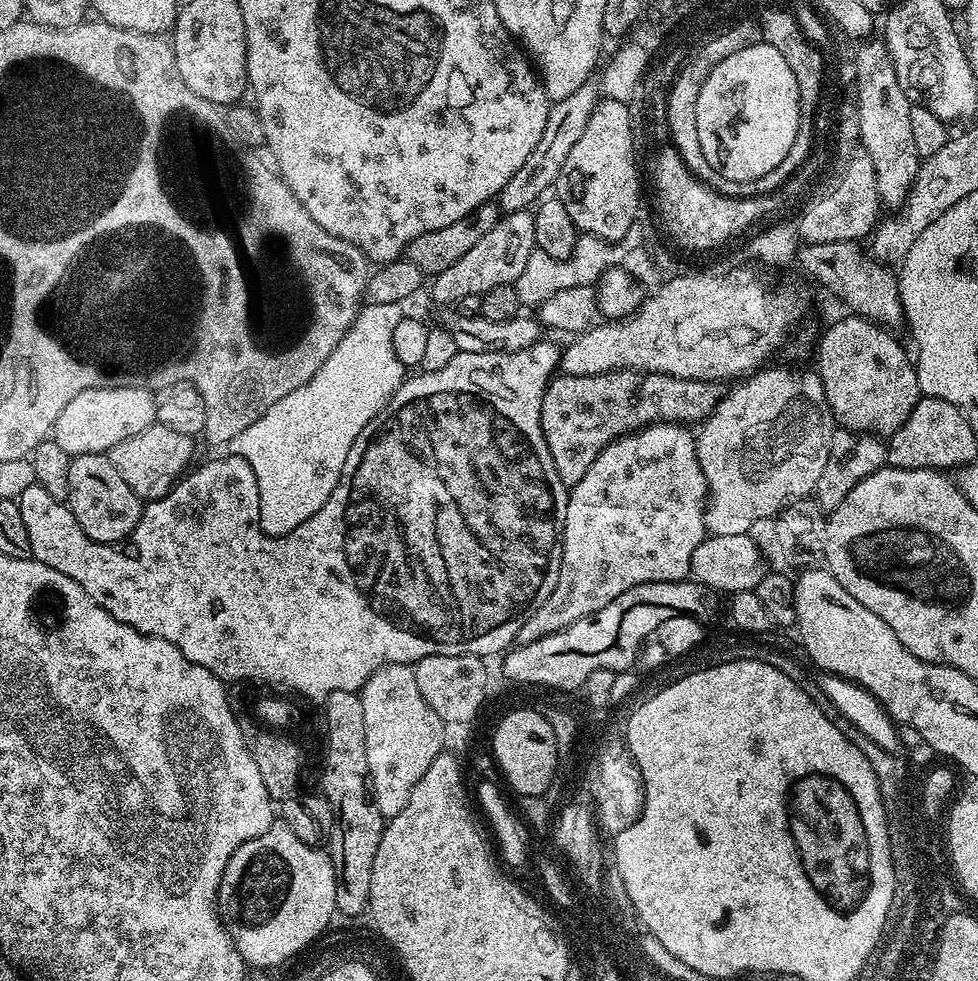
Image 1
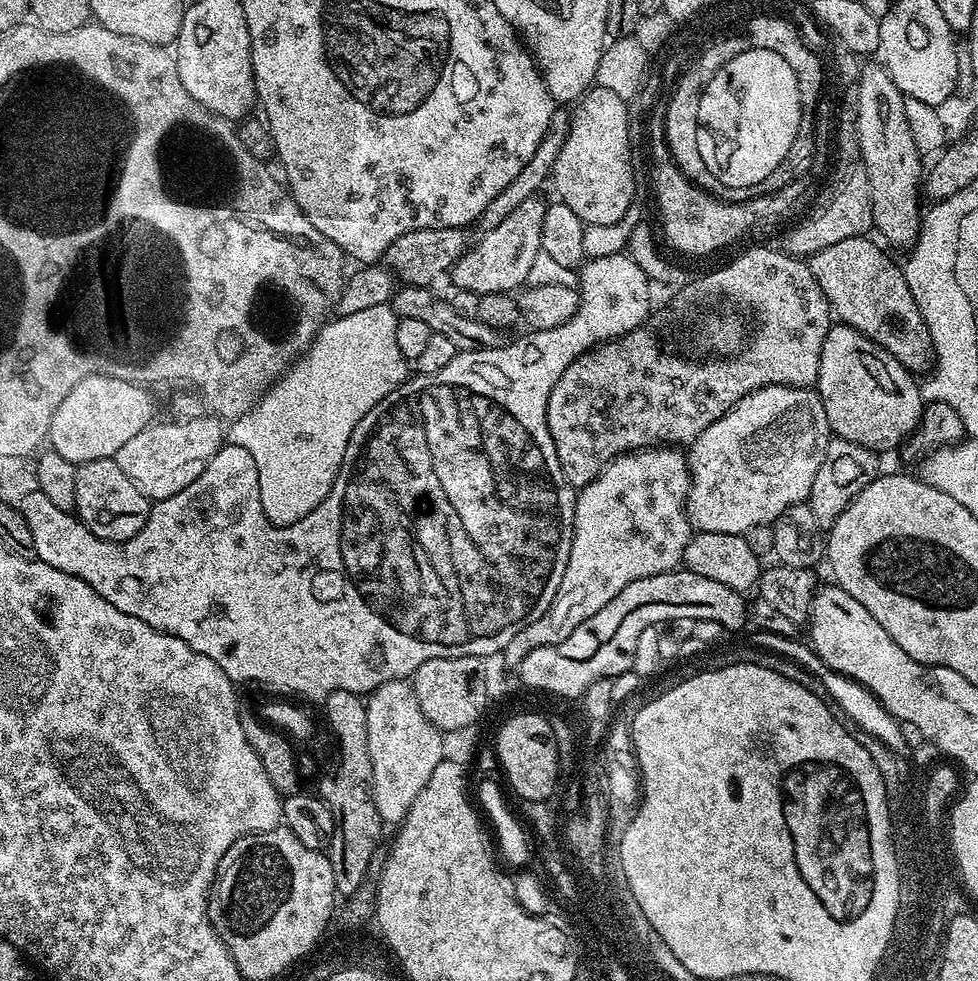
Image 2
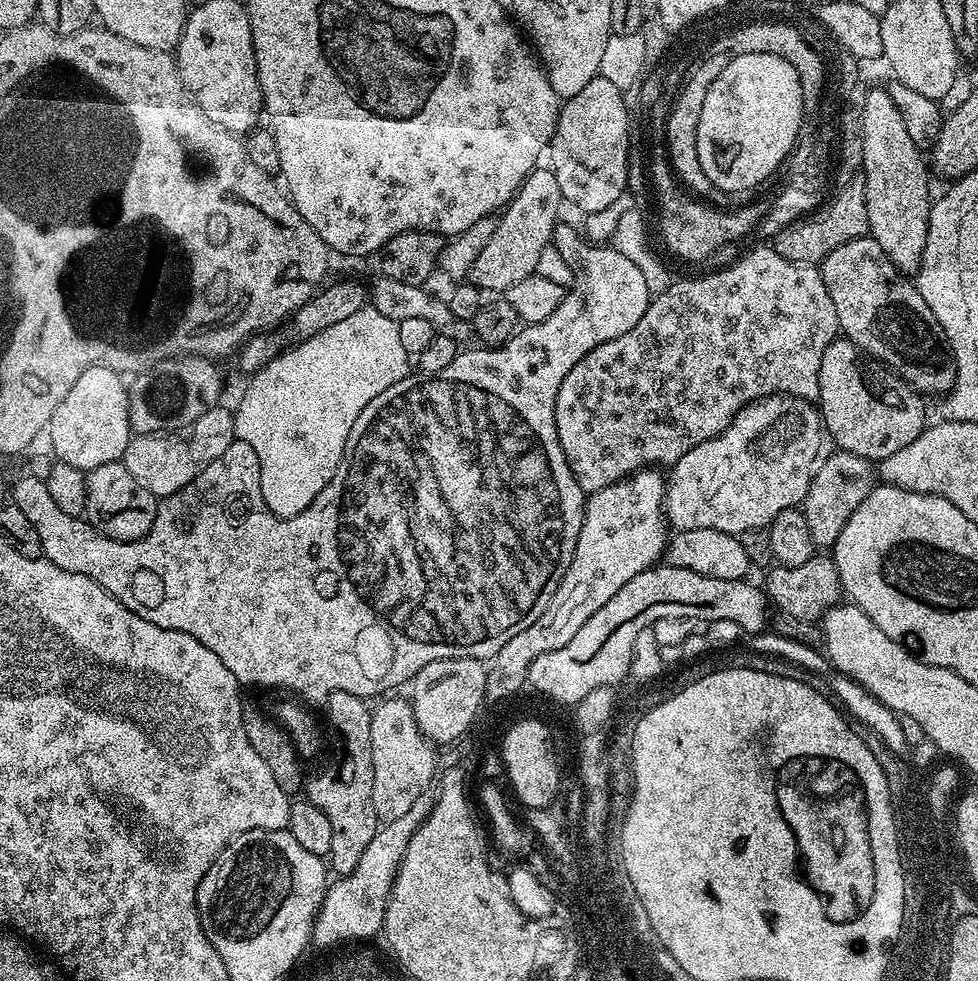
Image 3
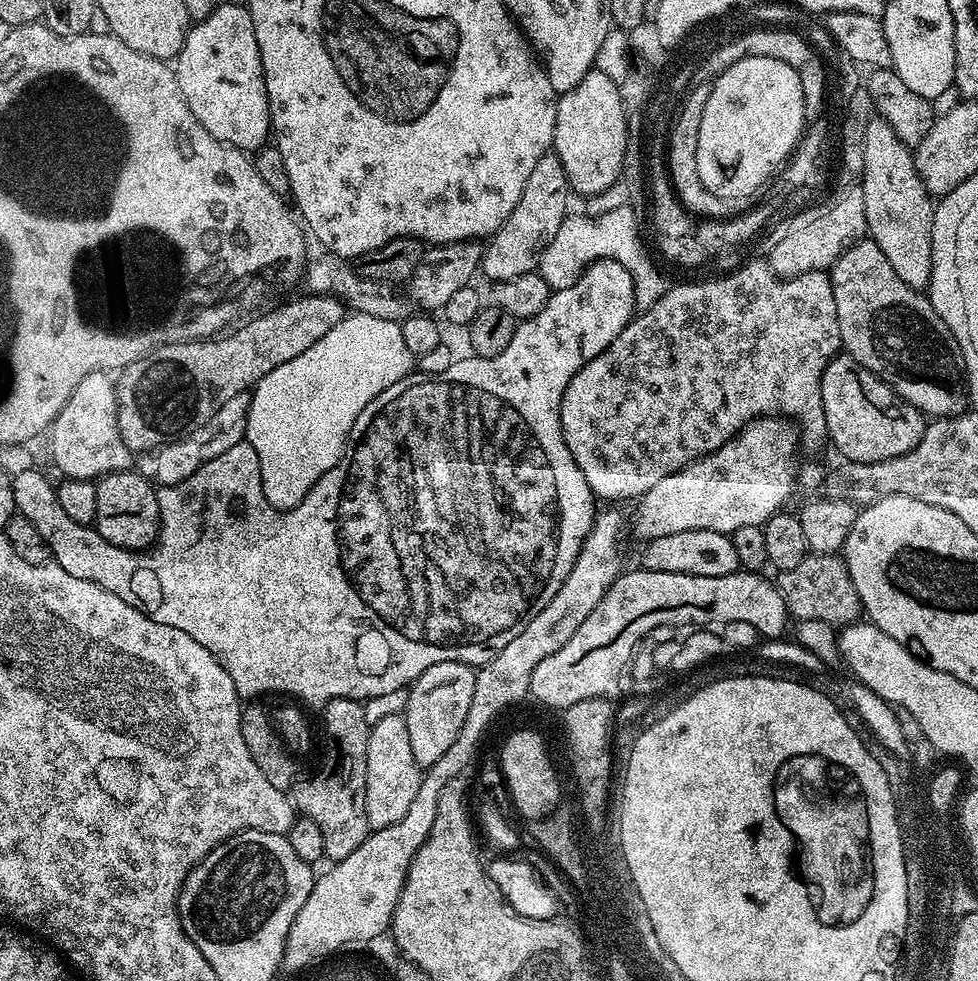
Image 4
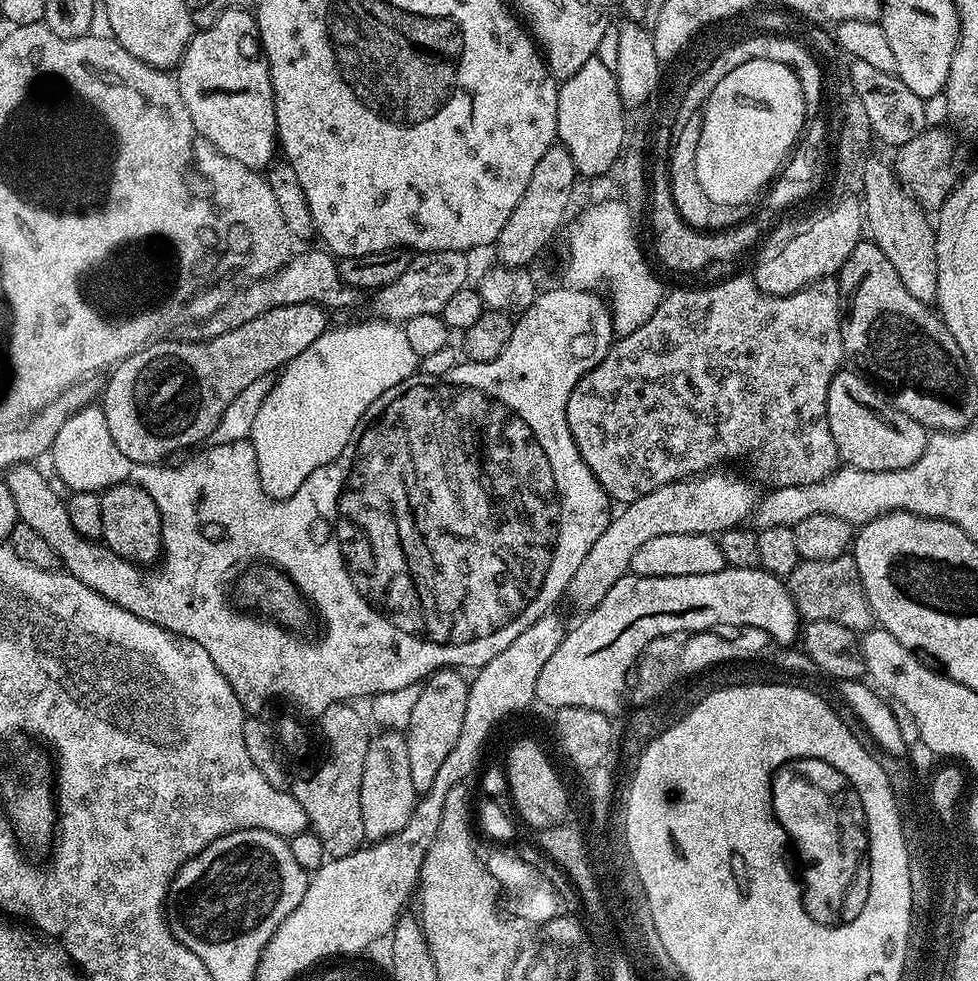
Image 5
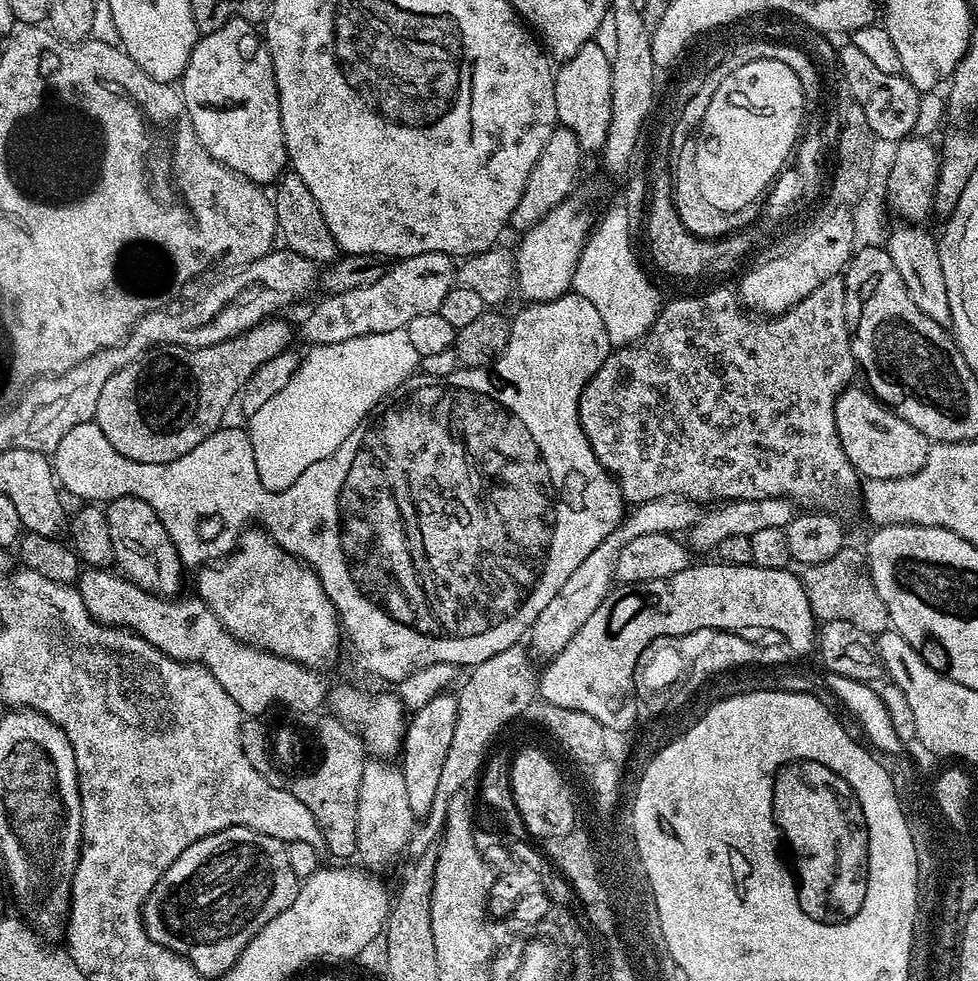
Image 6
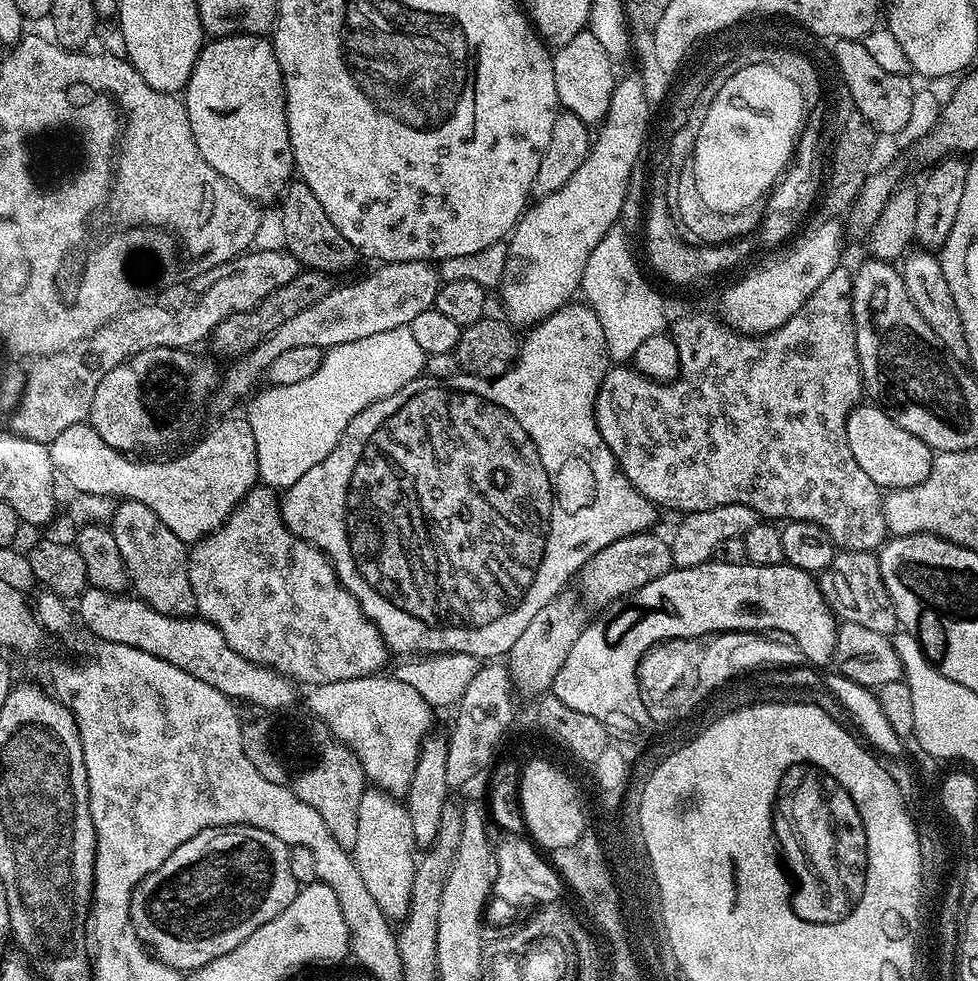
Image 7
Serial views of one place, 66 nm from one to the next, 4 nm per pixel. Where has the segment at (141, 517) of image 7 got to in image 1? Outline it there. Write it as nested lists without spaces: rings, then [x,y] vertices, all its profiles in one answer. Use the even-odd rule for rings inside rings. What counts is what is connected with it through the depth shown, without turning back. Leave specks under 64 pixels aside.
[[[82,454],[72,457],[66,503],[78,526],[82,526],[85,534],[98,544],[119,544],[127,540],[138,526],[140,515],[144,512],[140,496],[134,494],[130,486],[126,486],[122,474],[114,470],[114,462],[110,462],[104,454]]]

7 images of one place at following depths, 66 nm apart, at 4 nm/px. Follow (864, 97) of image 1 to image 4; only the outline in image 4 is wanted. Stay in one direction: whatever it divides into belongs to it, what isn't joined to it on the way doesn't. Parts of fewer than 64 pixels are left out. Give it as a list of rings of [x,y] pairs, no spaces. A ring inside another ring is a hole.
[[[869,119],[864,131],[867,235],[890,258],[890,266],[906,286],[927,289],[932,273],[933,197],[928,195],[914,166],[914,152],[890,130],[885,120]]]

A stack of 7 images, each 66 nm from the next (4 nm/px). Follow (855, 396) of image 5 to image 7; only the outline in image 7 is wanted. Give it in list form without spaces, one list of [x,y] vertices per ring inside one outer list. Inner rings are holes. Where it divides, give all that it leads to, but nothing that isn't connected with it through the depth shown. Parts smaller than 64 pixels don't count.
[[[875,403],[857,404],[846,422],[846,438],[858,466],[862,466],[870,482],[882,490],[918,486],[918,482],[926,482],[930,474],[934,455],[932,448],[926,446],[922,438],[914,438],[910,430],[902,430],[902,426],[898,426],[898,422],[894,422],[887,411]]]

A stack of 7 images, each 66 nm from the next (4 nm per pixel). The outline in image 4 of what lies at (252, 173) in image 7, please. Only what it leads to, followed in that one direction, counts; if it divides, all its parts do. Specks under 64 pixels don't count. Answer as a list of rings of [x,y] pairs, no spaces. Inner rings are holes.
[[[225,2],[204,20],[195,21],[188,29],[182,50],[174,58],[174,71],[182,98],[186,98],[186,106],[190,106],[194,118],[198,118],[211,136],[229,148],[239,148],[245,154],[255,153],[269,143],[272,119],[268,113],[268,87],[264,81],[264,67],[252,15],[243,3]]]

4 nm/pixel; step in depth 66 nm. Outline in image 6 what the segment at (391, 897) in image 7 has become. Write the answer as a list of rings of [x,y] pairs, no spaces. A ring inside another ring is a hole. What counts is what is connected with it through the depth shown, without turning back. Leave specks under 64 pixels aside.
[[[372,758],[362,770],[362,786],[358,790],[358,846],[356,856],[368,870],[384,868],[403,848],[411,845],[418,827],[418,818],[410,810],[405,779],[395,763],[384,758]]]

